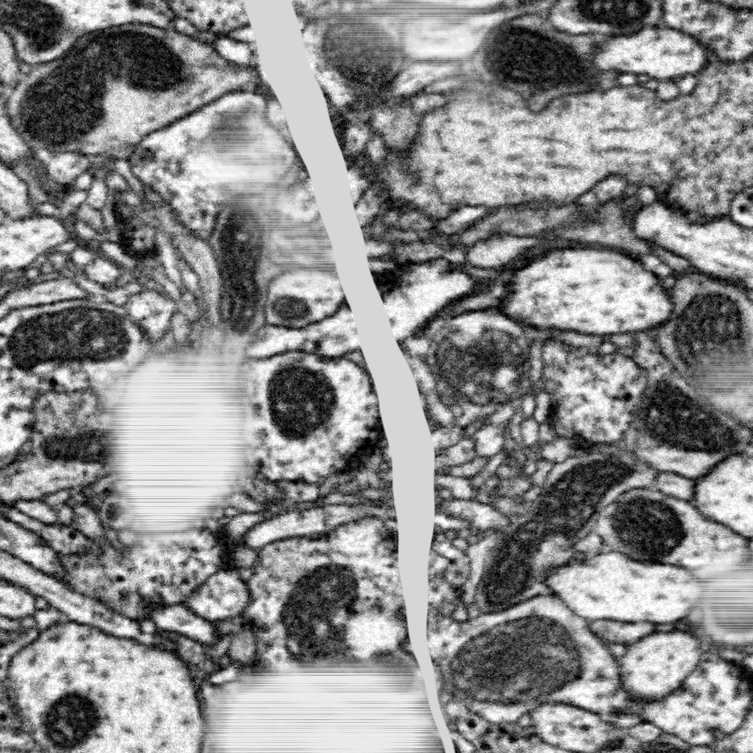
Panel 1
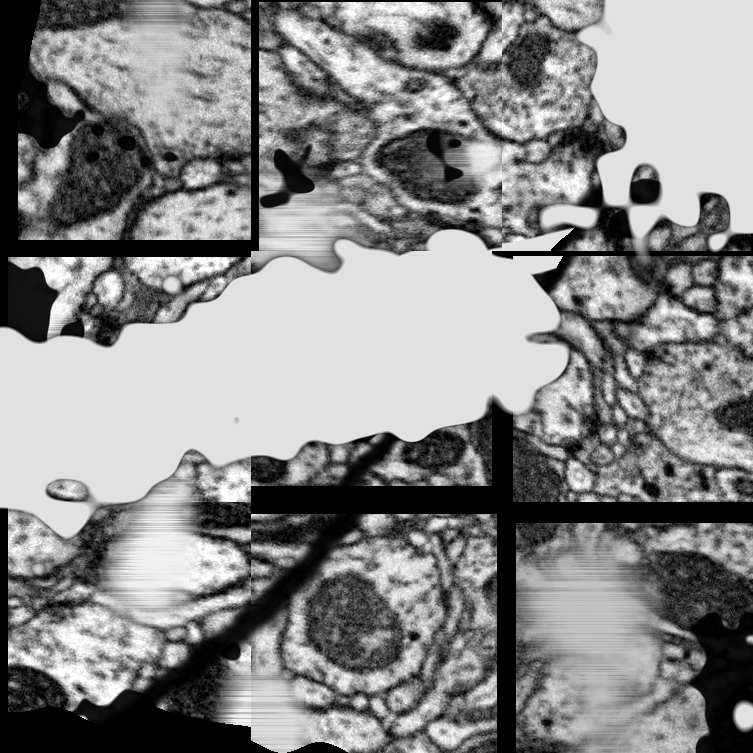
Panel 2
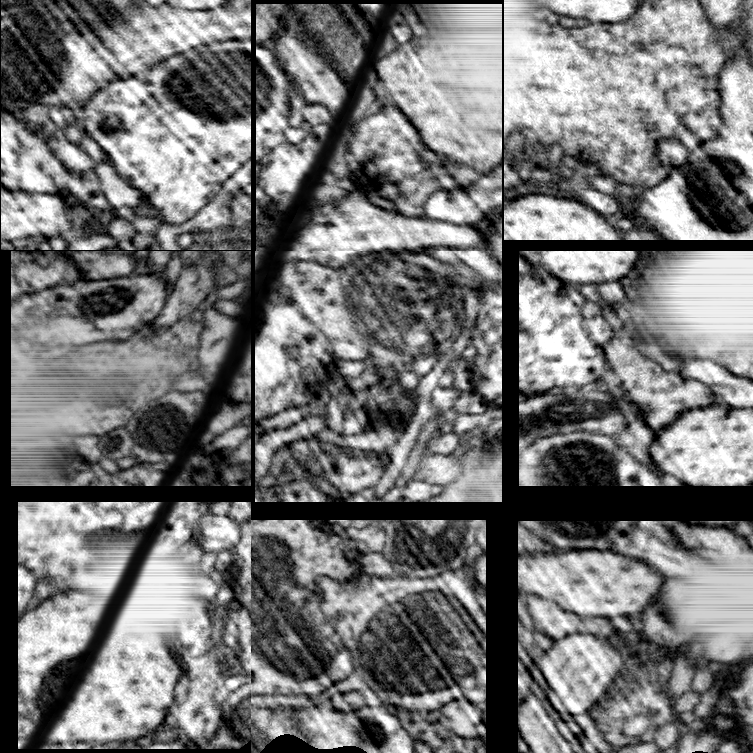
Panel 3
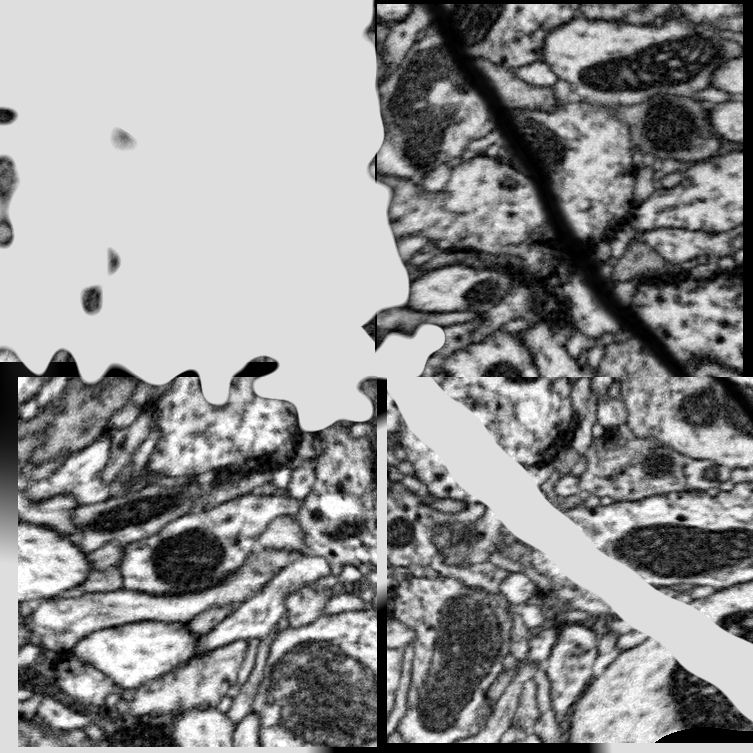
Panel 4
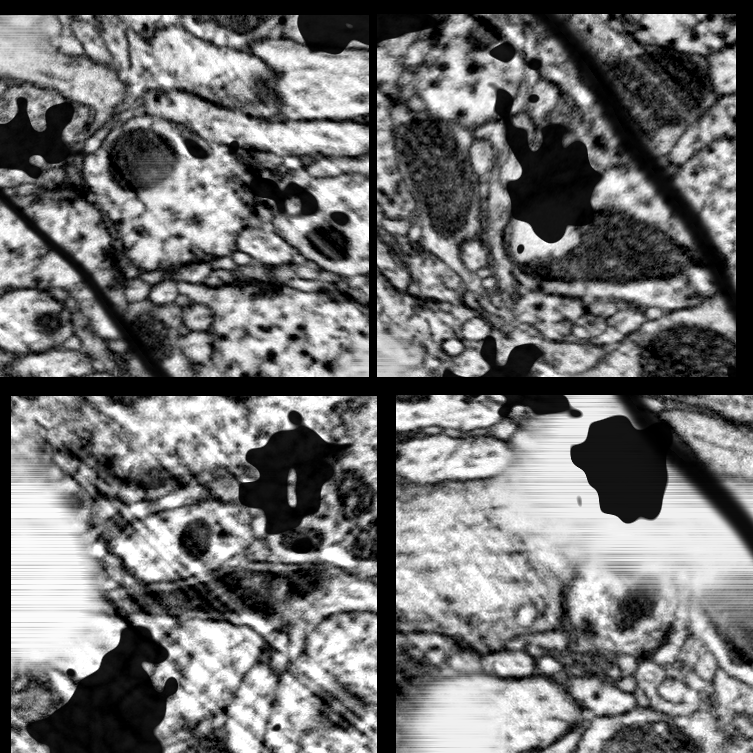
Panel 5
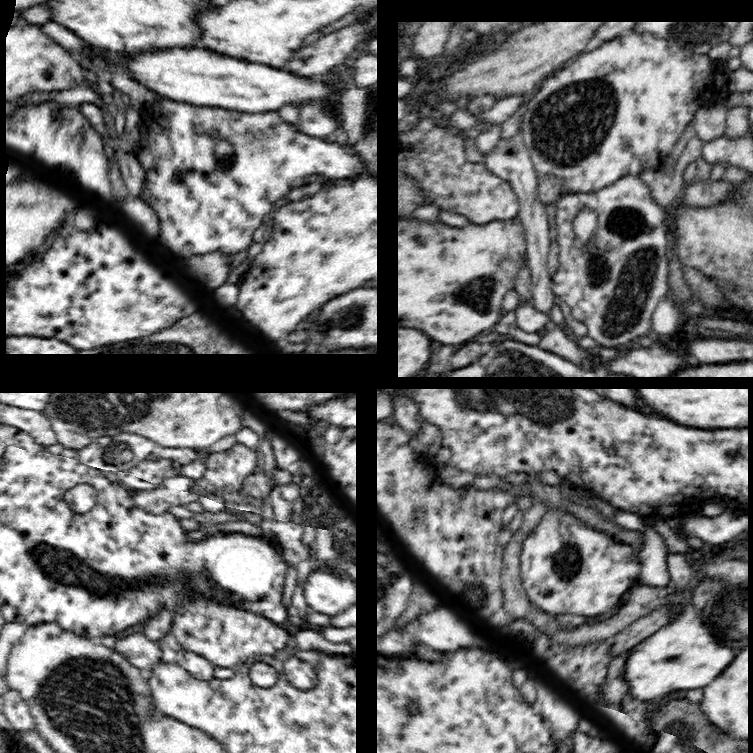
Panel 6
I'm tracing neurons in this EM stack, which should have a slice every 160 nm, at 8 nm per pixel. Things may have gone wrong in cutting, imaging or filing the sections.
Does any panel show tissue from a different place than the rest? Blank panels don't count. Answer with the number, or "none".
none

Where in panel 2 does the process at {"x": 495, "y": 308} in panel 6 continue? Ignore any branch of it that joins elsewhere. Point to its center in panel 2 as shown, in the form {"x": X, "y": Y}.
{"x": 469, "y": 181}

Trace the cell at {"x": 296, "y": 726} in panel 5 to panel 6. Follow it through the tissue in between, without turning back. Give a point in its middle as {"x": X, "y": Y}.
{"x": 471, "y": 743}

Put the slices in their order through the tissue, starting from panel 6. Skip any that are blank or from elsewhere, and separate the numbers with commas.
6, 5, 2, 4, 3, 1

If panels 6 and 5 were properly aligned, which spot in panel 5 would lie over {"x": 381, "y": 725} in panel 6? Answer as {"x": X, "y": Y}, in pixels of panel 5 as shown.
{"x": 417, "y": 349}

